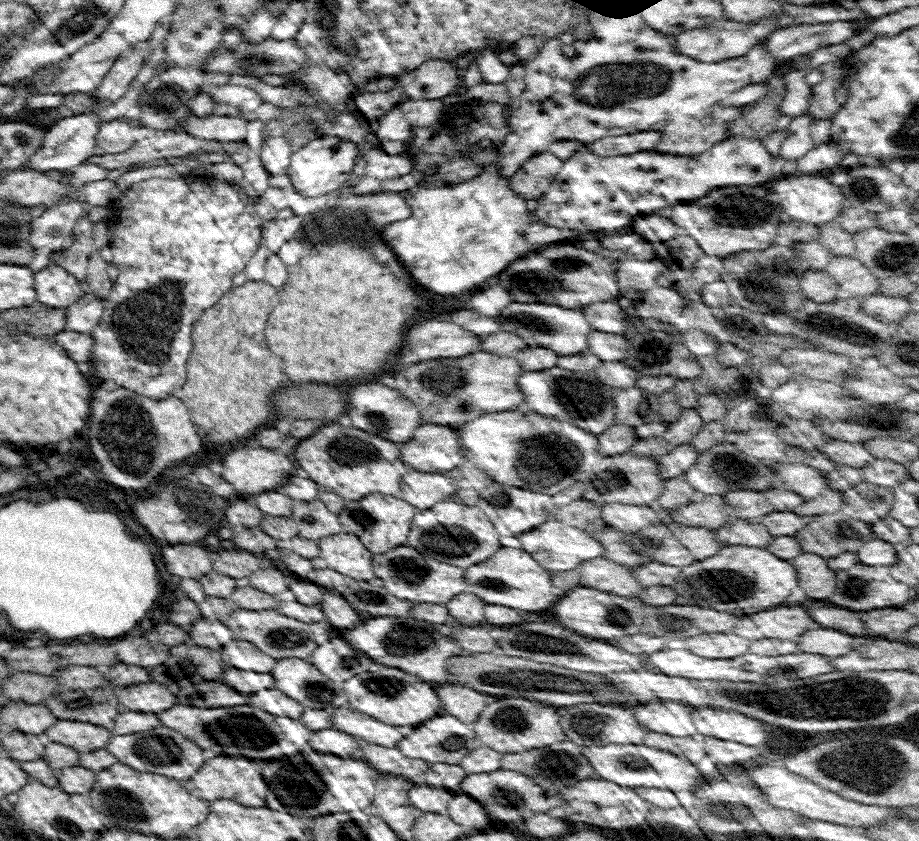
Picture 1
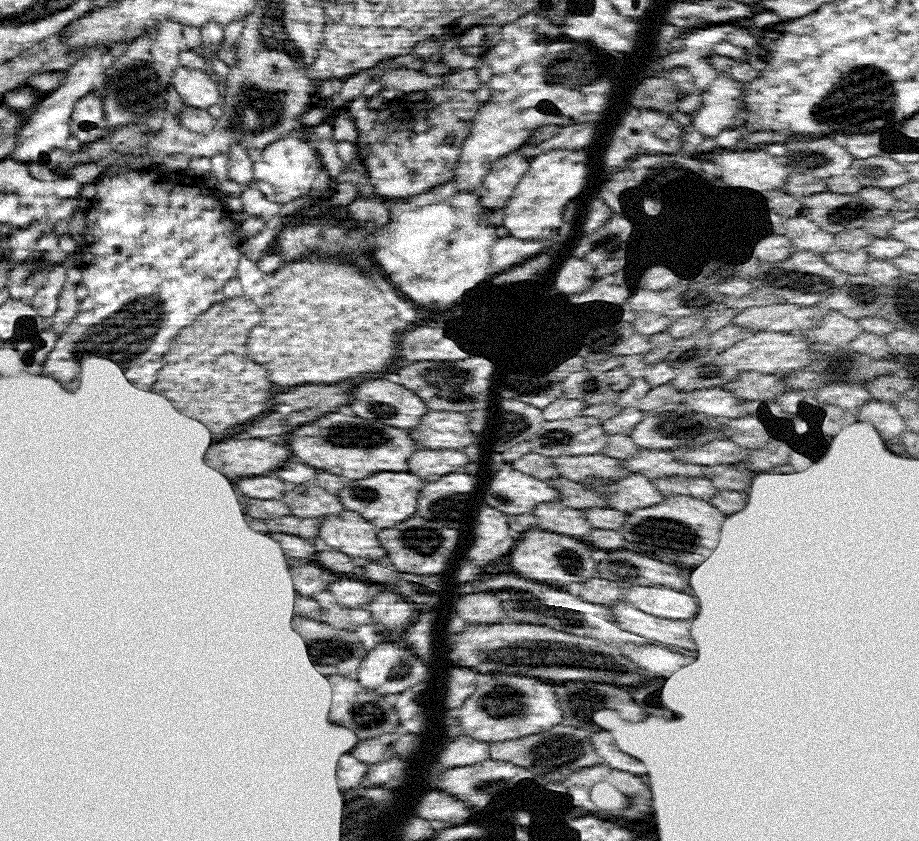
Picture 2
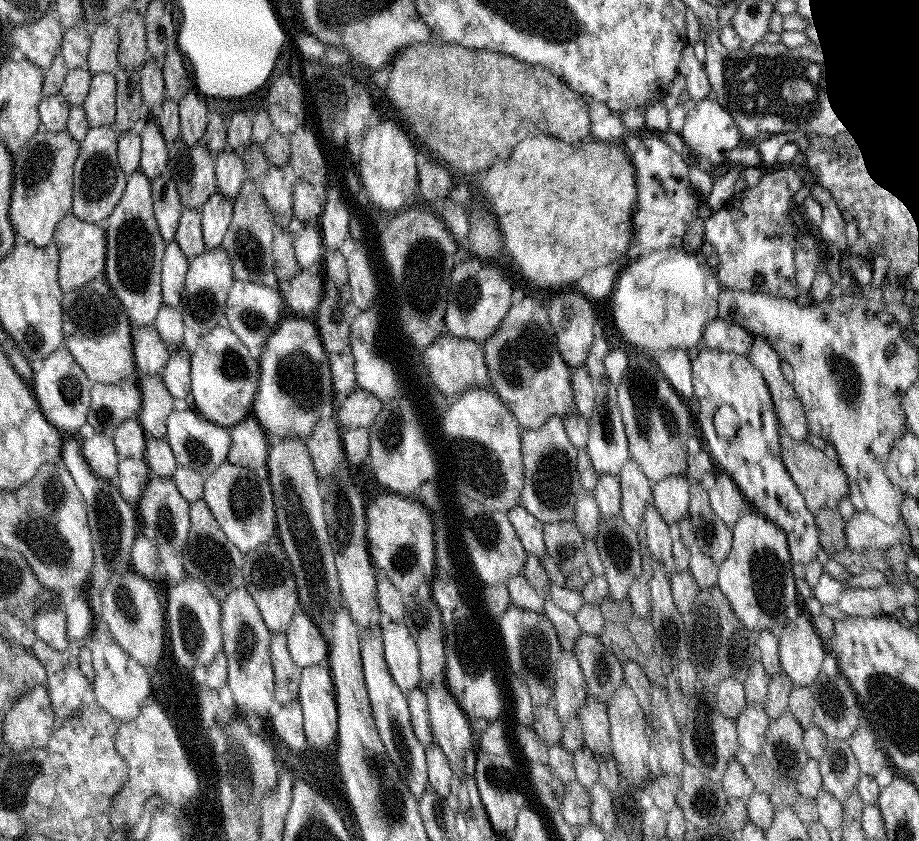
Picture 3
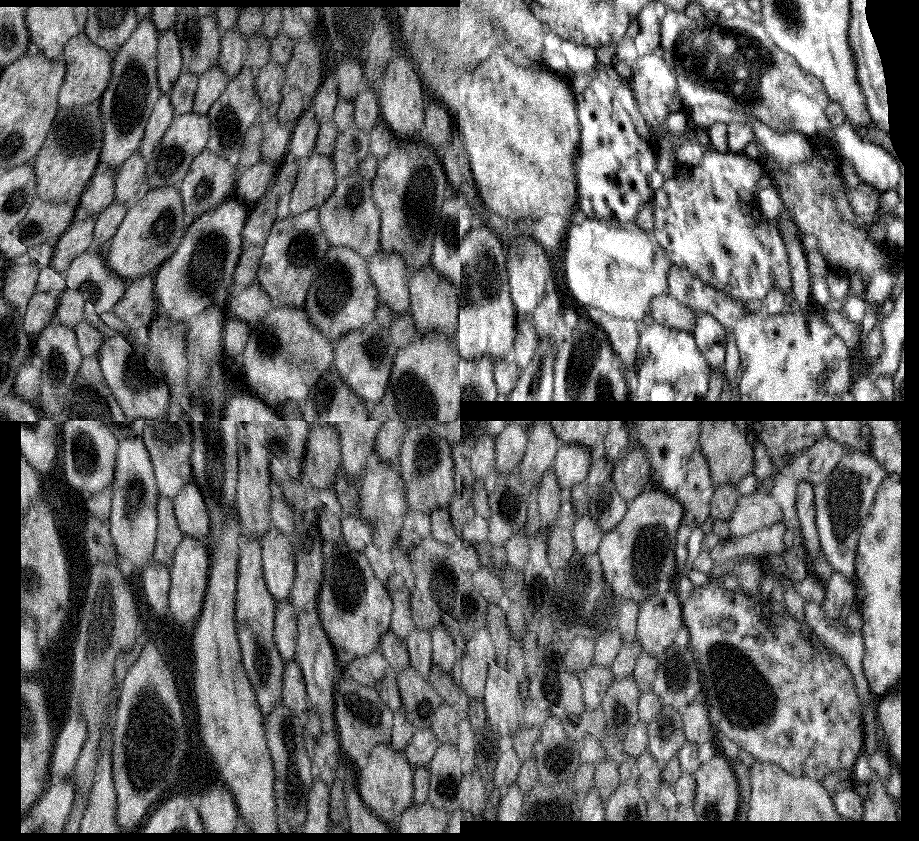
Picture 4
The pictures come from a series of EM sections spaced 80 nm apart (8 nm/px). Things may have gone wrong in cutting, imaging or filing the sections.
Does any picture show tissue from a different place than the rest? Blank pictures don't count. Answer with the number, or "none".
none

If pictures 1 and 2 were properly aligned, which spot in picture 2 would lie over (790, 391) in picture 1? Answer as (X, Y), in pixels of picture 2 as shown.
(732, 346)

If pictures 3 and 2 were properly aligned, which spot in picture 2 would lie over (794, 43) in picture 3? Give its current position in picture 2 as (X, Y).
(229, 55)

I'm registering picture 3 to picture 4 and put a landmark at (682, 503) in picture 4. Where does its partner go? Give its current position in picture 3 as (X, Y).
(784, 530)

